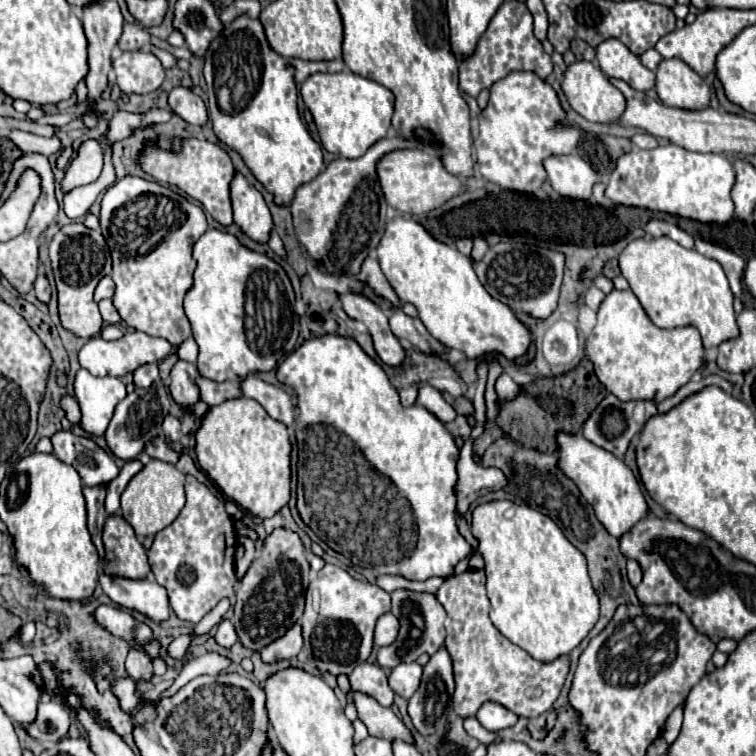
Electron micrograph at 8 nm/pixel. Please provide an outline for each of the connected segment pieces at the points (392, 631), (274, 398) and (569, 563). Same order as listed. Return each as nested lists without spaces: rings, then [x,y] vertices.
[[[391,612],[379,616],[377,626],[375,626],[373,646],[379,648],[379,646],[387,646],[387,644],[391,644],[391,642],[397,638],[397,632],[399,632],[399,620],[397,620]]]
[[[251,374],[247,376],[245,382],[241,382],[241,390],[243,390],[243,396],[257,400],[271,418],[283,422],[285,426],[295,424],[297,408],[293,398],[283,388],[267,384],[257,375]]]
[[[493,500],[473,510],[471,532],[479,540],[485,560],[491,622],[513,644],[527,650],[539,662],[553,662],[569,654],[589,634],[599,618],[599,596],[591,584],[585,556],[563,536],[561,528],[545,514],[511,500]]]

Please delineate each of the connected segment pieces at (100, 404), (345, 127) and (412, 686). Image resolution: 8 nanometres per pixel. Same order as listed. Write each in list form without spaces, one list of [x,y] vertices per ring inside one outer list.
[[[81,368],[75,376],[75,398],[81,406],[81,426],[91,434],[103,434],[117,404],[125,398],[125,384],[115,376],[93,376]]]
[[[349,70],[337,74],[309,76],[301,86],[301,98],[311,110],[313,120],[319,130],[321,146],[341,158],[359,158],[371,148],[371,144],[383,140],[391,126],[393,116],[393,92],[385,86],[353,74]]]
[[[417,662],[399,664],[397,668],[393,668],[393,672],[389,676],[389,686],[395,694],[409,700],[417,692],[421,676],[423,676],[423,668]]]

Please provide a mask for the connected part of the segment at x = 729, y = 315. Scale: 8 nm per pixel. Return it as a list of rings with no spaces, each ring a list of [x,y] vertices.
[[[663,236],[655,240],[633,240],[621,252],[619,268],[655,326],[695,326],[703,338],[705,350],[717,348],[723,340],[733,340],[739,336],[733,310],[733,294],[717,260],[711,260],[697,250],[687,250],[671,238]]]

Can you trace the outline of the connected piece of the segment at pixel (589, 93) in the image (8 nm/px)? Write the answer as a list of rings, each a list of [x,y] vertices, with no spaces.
[[[585,60],[573,62],[565,72],[561,90],[563,90],[569,106],[589,122],[613,124],[615,120],[619,120],[619,112],[623,112],[623,108],[627,108],[627,100],[623,100],[623,92],[619,92],[593,62],[585,62]]]

